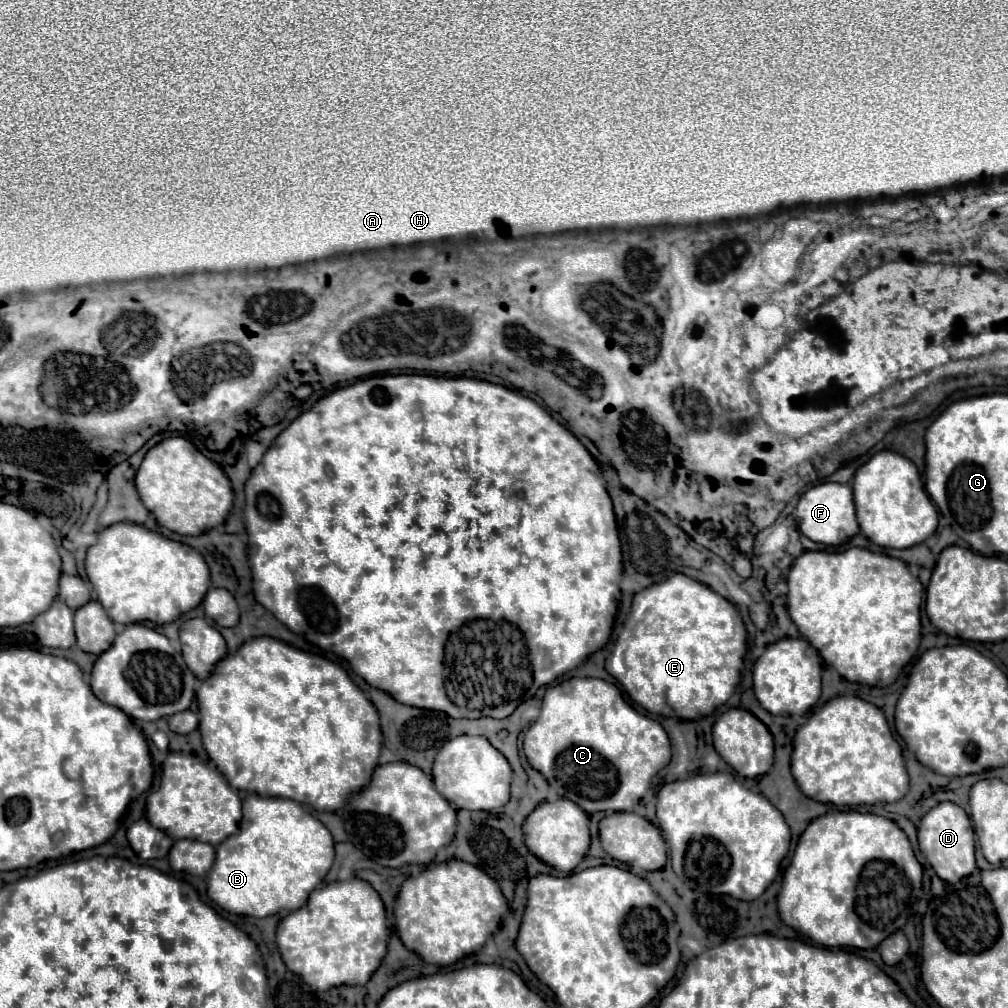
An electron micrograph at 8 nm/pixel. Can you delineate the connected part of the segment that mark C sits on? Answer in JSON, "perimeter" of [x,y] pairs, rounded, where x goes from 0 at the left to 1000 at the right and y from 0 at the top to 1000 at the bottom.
{"perimeter":[[[569,672],[556,680],[544,682],[536,711],[520,729],[520,749],[542,775],[581,807],[589,805],[627,805],[639,791],[647,771],[665,757],[665,735],[657,719],[625,701],[611,680],[587,672]]]}

